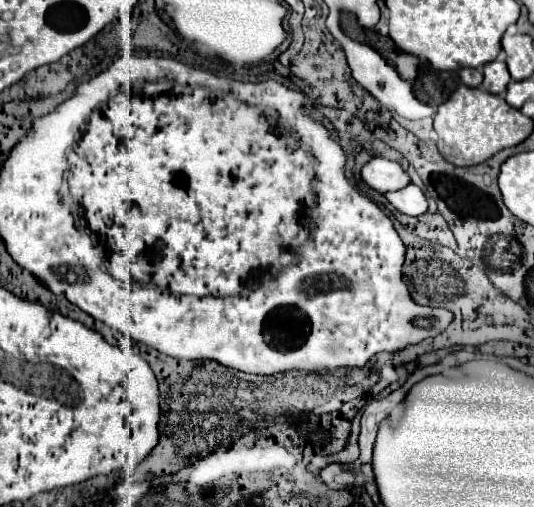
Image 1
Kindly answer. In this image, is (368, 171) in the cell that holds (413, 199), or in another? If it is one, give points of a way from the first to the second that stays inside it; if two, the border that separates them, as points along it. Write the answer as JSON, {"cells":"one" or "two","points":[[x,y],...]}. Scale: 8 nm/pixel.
{"cells":"two","points":[[385,194],[393,191],[398,191],[399,189],[404,189],[405,187],[407,187],[407,185],[410,185],[411,183]]}

